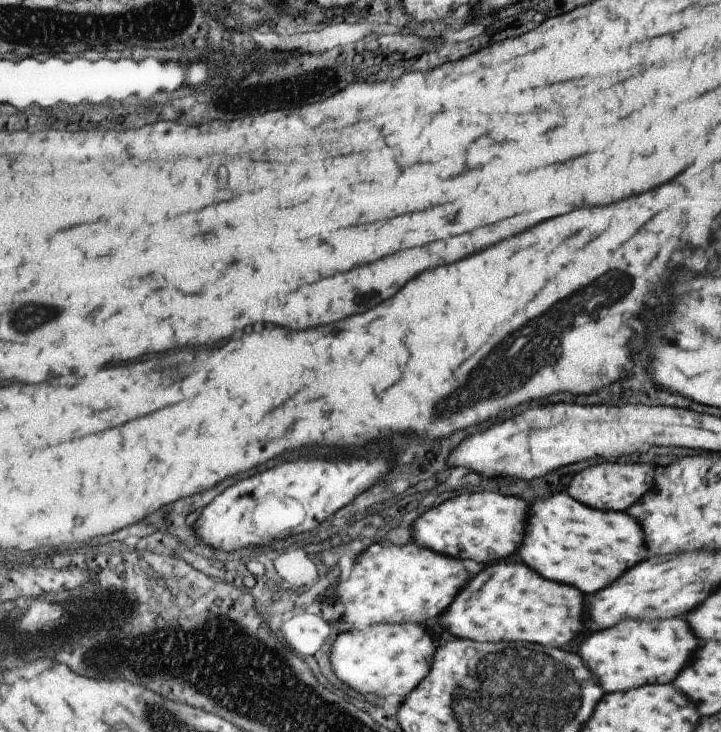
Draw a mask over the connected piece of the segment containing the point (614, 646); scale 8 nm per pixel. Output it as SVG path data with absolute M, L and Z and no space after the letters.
M684 618L658 620L658 622L638 622L626 620L614 628L594 632L584 638L580 646L580 656L586 666L596 674L604 692L630 690L644 684L666 684L672 682L682 668L686 668L690 656L700 646L700 640L692 634Z

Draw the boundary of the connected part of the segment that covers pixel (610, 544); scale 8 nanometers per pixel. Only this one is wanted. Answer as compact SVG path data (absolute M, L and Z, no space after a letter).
M556 494L538 500L532 506L526 536L520 546L520 558L548 580L564 582L594 594L616 582L626 570L648 556L642 526L624 512L592 510L568 494Z

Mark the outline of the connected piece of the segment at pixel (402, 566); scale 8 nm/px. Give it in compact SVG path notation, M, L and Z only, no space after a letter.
M414 542L406 546L389 543L378 554L354 562L348 579L333 584L323 599L341 613L345 625L355 624L358 629L381 623L422 624L430 618L441 617L468 580L470 574L458 558L436 554Z

